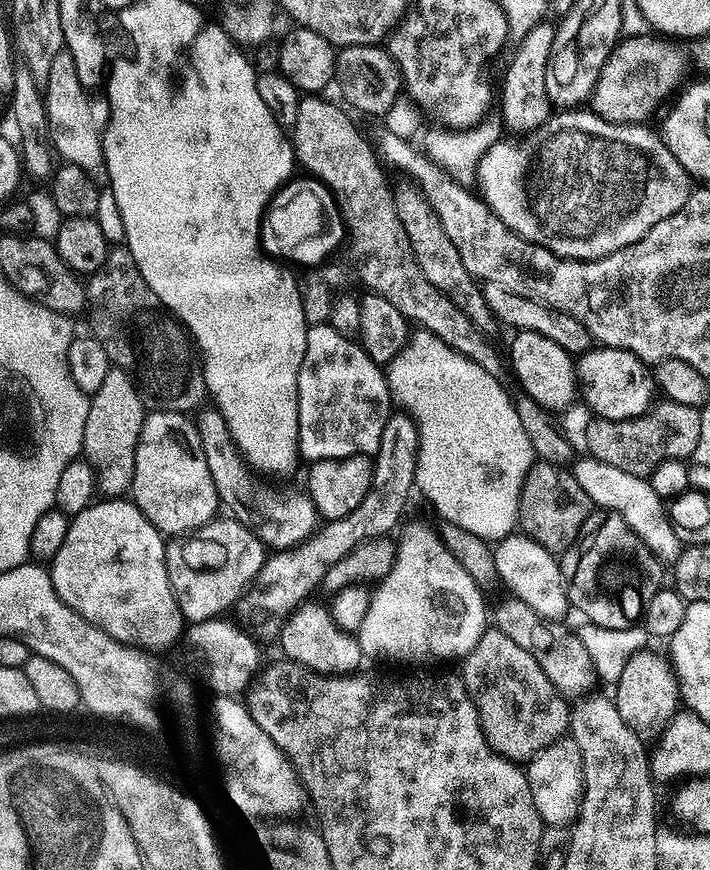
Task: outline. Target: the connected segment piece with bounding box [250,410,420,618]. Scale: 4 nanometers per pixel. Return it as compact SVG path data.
M404 410L393 411L386 422L386 430L382 430L382 442L378 446L372 466L372 485L366 494L366 498L362 498L362 506L358 506L358 510L346 514L346 518L327 521L323 527L313 533L311 539L304 541L303 544L287 550L273 551L265 559L250 589L252 604L258 611L265 612L268 616L287 617L297 606L311 597L308 595L316 587L319 589L323 585L327 571L330 570L332 565L340 559L346 558L363 540L387 537L392 532L390 531L391 528L399 522L400 515L403 514L404 507L408 504L408 495L413 495L414 492L416 483L416 450L419 442L420 435L416 432L415 420Z

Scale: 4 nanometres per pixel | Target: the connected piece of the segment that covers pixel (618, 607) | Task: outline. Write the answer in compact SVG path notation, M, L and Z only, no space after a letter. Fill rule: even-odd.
M608 510L598 516L588 517L580 539L563 553L565 565L576 560L576 569L566 580L568 602L585 616L583 619L587 623L622 630L643 617L644 607L665 583L666 568L660 557L655 556L650 546L646 546L646 542L630 528L622 514Z

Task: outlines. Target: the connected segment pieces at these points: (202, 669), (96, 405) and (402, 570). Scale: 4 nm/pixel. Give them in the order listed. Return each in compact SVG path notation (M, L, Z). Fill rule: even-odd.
M226 618L195 621L187 627L181 646L182 654L193 672L217 695L234 696L243 693L251 682L259 664L260 652L251 636L227 621Z
M115 366L106 374L102 386L98 386L98 390L91 393L82 456L95 469L99 491L105 497L120 498L131 489L136 447L146 415L143 399L145 400L145 397L137 381L123 368Z
M410 525L398 537L393 569L379 581L370 610L360 623L361 653L380 660L413 660L416 664L423 660L459 661L478 646L478 638L490 624L490 612L484 609L479 586L477 577L466 574L462 562L440 541L439 531Z

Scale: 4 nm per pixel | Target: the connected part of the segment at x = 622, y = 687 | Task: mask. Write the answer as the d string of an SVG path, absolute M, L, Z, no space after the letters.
M652 646L638 650L623 667L622 676L614 684L614 699L622 718L645 742L655 742L674 719L682 704L681 681L667 655L655 652Z

